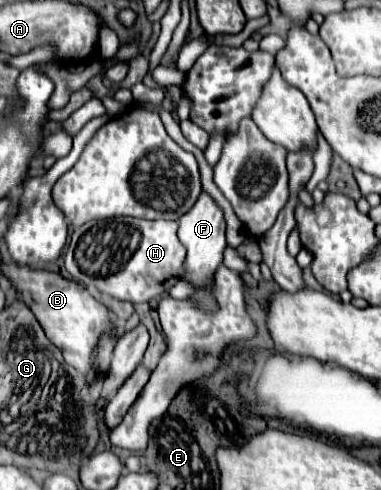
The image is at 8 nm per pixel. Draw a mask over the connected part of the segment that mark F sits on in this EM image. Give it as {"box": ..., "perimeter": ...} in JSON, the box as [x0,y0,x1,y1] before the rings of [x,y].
{"box":[178,191,226,309],"perimeter":[[[202,191],[196,205],[180,217],[180,229],[178,229],[178,239],[182,241],[182,245],[186,247],[188,255],[186,255],[186,279],[198,287],[202,287],[202,291],[198,291],[194,295],[194,299],[200,303],[202,309],[214,309],[214,299],[210,297],[212,291],[212,277],[216,273],[216,269],[222,265],[222,253],[226,247],[226,237],[224,237],[224,213],[222,209],[216,205],[216,201]]]}

